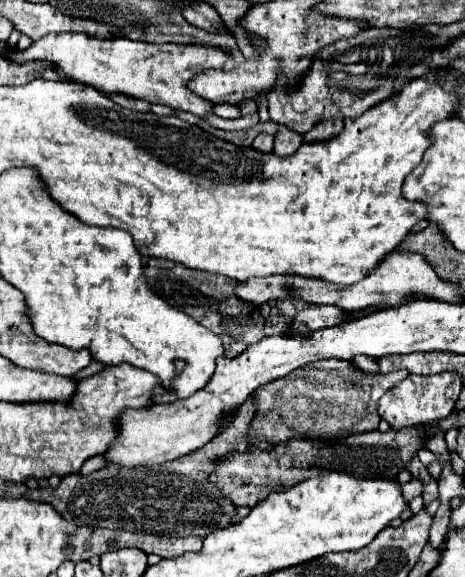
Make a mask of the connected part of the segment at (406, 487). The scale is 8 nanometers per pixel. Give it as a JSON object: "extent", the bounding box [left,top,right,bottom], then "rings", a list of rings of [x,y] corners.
{"extent":[402,479,424,503],"rings":[[[412,479],[412,481],[408,481],[408,483],[404,483],[404,485],[402,485],[402,497],[406,499],[406,503],[410,503],[414,497],[418,497],[418,495],[422,493],[422,489],[424,489],[422,481]]]}

